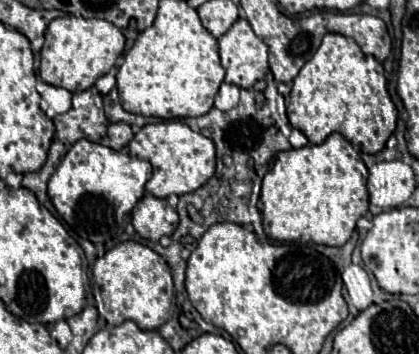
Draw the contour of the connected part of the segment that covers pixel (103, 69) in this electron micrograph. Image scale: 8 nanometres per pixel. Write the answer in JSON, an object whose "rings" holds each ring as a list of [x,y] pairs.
{"rings":[[[62,16],[50,22],[46,28],[46,42],[40,52],[40,78],[46,84],[62,86],[70,92],[88,90],[94,82],[108,74],[122,54],[126,44],[124,34],[108,20],[100,18],[76,18],[76,16]]]}

